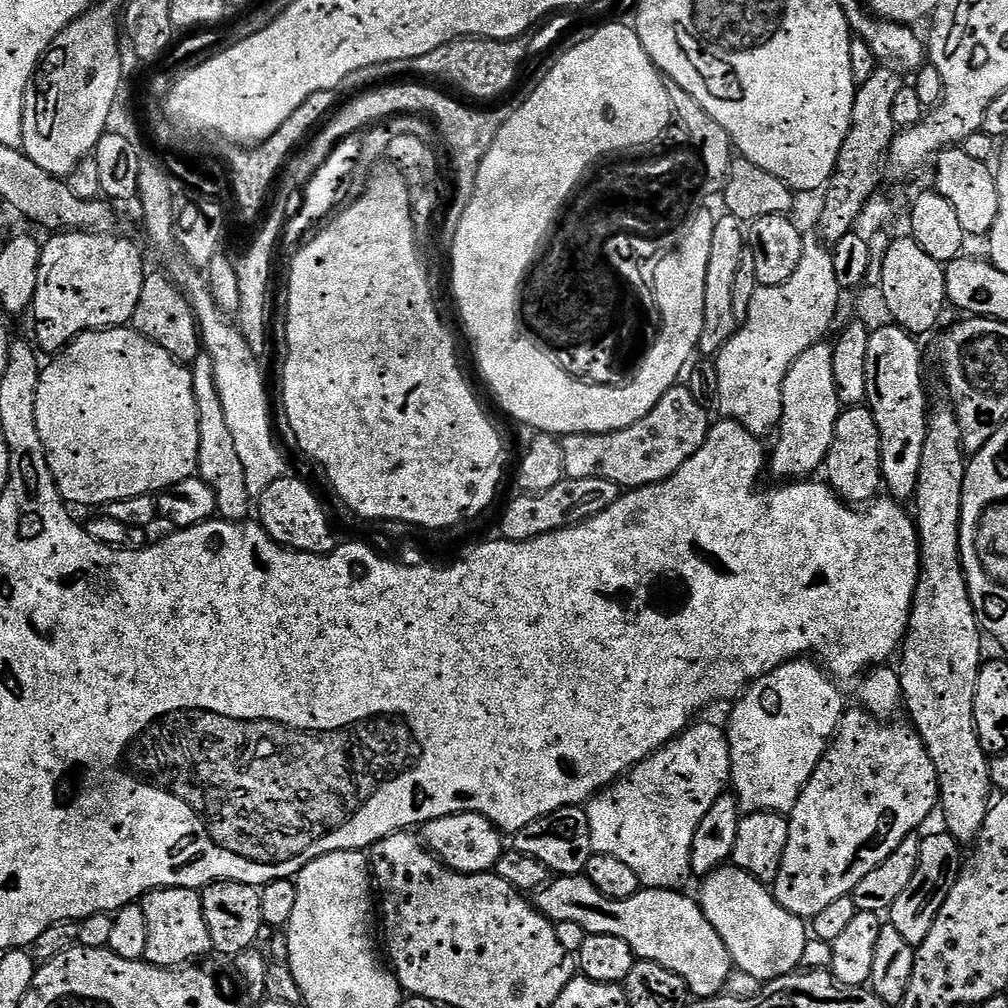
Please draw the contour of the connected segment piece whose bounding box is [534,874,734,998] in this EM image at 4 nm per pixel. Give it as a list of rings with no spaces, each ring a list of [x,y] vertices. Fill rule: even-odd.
[[[581,874],[578,876],[556,876],[551,882],[544,885],[535,893],[534,903],[539,912],[548,917],[549,920],[556,924],[562,922],[574,922],[578,926],[582,926],[585,934],[593,936],[594,934],[614,934],[614,938],[622,938],[622,942],[630,942],[630,950],[634,950],[636,957],[650,962],[658,962],[658,966],[662,966],[666,970],[670,970],[674,974],[678,974],[686,982],[689,993],[696,998],[711,998],[721,995],[727,989],[728,979],[732,977],[734,965],[731,955],[727,952],[726,946],[723,944],[722,938],[719,937],[718,931],[706,920],[699,903],[695,899],[692,900],[688,896],[683,896],[683,891],[673,890],[670,888],[645,888],[641,887],[638,894],[634,894],[630,898],[606,898],[606,894],[602,894],[602,890],[598,890],[598,886],[594,886],[594,882],[590,882],[587,876]]]

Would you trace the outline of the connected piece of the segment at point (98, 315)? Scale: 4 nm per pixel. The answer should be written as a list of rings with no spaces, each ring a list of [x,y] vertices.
[[[61,232],[49,235],[49,240],[43,241],[38,262],[38,286],[34,290],[30,309],[30,317],[36,323],[34,340],[41,353],[61,352],[83,332],[96,332],[99,328],[123,328],[131,321],[146,275],[144,256],[134,241],[112,235],[116,234]]]

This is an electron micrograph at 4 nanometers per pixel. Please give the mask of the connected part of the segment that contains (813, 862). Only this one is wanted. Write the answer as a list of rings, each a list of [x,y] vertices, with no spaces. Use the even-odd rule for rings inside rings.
[[[856,708],[841,716],[830,747],[825,750],[814,774],[810,774],[798,802],[787,817],[786,854],[782,854],[780,869],[770,889],[785,910],[805,922],[822,914],[822,910],[837,898],[851,896],[854,886],[858,886],[874,866],[886,862],[886,858],[902,846],[905,838],[917,831],[919,824],[926,823],[928,815],[937,811],[940,802],[934,762],[915,728],[907,723],[883,724],[871,716],[871,711],[868,712]]]

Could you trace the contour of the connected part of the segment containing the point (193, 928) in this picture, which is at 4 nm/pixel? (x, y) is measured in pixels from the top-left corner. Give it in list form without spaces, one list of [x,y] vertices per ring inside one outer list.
[[[156,888],[148,892],[139,901],[142,910],[146,910],[146,926],[150,926],[150,938],[146,942],[144,960],[159,968],[178,968],[191,965],[199,956],[213,951],[210,930],[206,926],[206,914],[202,910],[200,892],[195,888]]]

